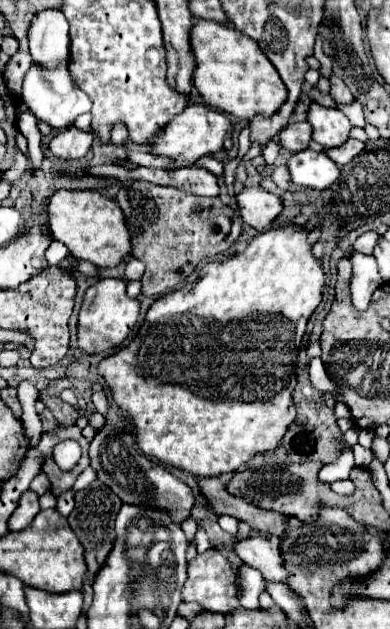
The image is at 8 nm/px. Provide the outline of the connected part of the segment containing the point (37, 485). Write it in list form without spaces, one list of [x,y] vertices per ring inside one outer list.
[[[40,472],[40,474],[32,480],[30,490],[34,490],[38,496],[42,496],[42,494],[46,494],[46,492],[50,490],[50,486],[48,486],[48,478],[46,478],[46,474],[44,474],[44,472]]]

